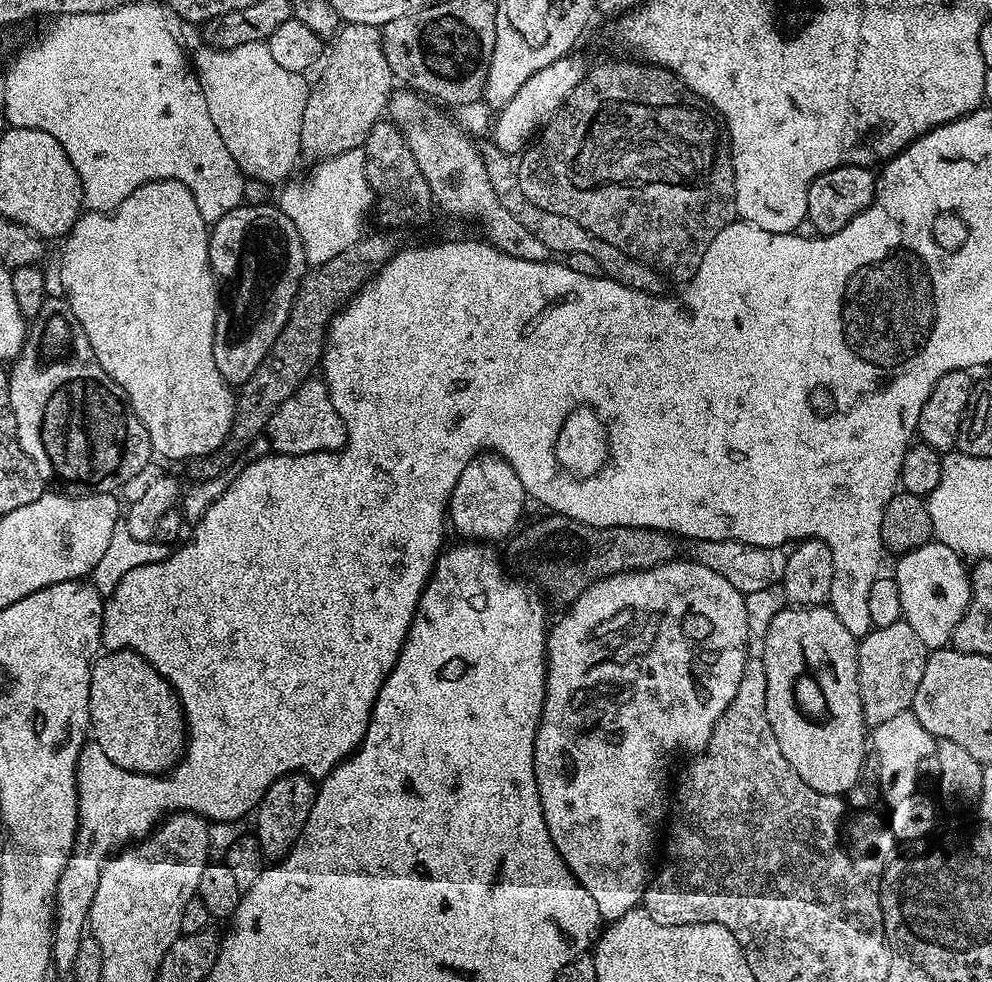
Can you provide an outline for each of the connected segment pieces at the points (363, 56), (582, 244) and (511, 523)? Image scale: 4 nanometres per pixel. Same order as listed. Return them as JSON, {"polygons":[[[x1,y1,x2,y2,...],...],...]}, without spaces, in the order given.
{"polygons":[[[345,23,331,41,330,47,332,49,329,52,327,49,319,65,320,77,311,85,305,112,302,114,300,146,303,155,313,156,312,160,316,162,360,148,368,139,373,124,379,124,387,113,388,100,394,91,394,77,384,53,384,33,379,27]],[[489,146,489,148,483,149,483,154,484,165,490,174,490,182,494,186,494,194,498,194,502,206,506,206,506,210,510,210,510,214,514,214,514,218,518,218,518,222,522,222,522,226,526,226,526,230,530,230,530,234,534,234,534,238,546,242,549,253,560,252,561,257,570,254,591,254,602,265,604,276,607,279,639,292,660,294,665,291,665,277,650,266,630,258,630,254,622,254,622,250,618,250,618,246,610,246,610,242,602,242,602,238,582,230,582,226,578,226,578,222,570,222,570,218,566,218,562,214,550,214,550,210,542,210,531,204,526,198,526,194,522,194,518,168,509,153,504,152,501,148]],[[484,450,468,463,466,470,462,470,462,475,458,477,448,500,447,519,450,521,451,531,453,528,460,535,457,537,465,541,507,541,521,527,524,503,529,503,529,500,518,474,514,474,514,466,510,466,510,462,506,462,504,457]]]}

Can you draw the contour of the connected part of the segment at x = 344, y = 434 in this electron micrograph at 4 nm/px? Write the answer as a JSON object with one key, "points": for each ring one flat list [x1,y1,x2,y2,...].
{"points":[[309,378,278,406,266,429,271,451,282,456,301,456,311,452,334,452,348,443,348,425,341,409,332,401,333,389,323,379]]}

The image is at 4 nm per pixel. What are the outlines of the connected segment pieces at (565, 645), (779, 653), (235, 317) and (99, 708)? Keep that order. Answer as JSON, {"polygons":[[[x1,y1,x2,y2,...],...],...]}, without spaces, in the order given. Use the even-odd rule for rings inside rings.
{"polygons":[[[677,558,653,568,638,568,635,572,614,574,610,578,594,582,594,586,587,588,573,604,567,605,565,612,568,613,557,624,555,621,551,625,546,657,546,698,534,742,534,774,540,805,546,818,546,830,550,830,550,838,554,838,558,854,562,854,562,862,566,862,566,866,572,871,574,878,578,878,586,894,594,898,601,921,611,922,622,918,622,914,626,914,643,901,648,882,654,875,654,861,658,856,662,829,670,816,668,767,675,756,680,756,683,752,699,754,708,747,718,718,722,718,726,706,730,706,734,694,738,694,738,682,742,682,744,666,750,659,747,602,749,601,746,596,722,578,721,574,697,564,695,559]],[[784,606,772,616,764,632,766,670,766,718,770,718,770,730,782,746,782,754,798,778,806,786,814,786,822,794,843,797,858,782,866,763,866,725,864,707,858,686,858,637,850,634,846,626,828,606]],[[243,203,211,225,208,234,212,275,218,278,214,366,218,366,218,374,232,386,245,384,250,374,258,370,262,358,266,358,270,346,274,346,278,334,282,334,282,326,286,326,294,298,310,268,294,222,279,206,272,205,271,208,269,204]],[[128,649,122,651,114,651,103,653,97,657,92,665,91,682,90,682,90,714,88,722,92,733,93,741,96,740,97,751,104,753,111,767,116,767,131,772,137,772,140,775,163,775,179,763,180,757,183,755,186,743,186,725,184,723,184,713,181,710,180,700,176,696,176,691,164,676,158,674,156,668,153,667,148,660,142,658,139,654]]]}

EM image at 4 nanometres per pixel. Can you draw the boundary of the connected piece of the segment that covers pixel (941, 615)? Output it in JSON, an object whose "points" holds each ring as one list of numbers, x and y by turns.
{"points":[[929,542,918,546,914,550,903,553,896,564,894,577,897,582,898,591,901,594,901,617,922,638,922,642,930,650,943,648,951,641,954,634,954,626,962,622,962,614,966,614,970,594,972,593,972,578,965,561,950,546,939,542]]}

